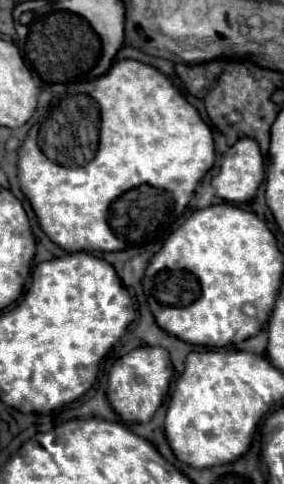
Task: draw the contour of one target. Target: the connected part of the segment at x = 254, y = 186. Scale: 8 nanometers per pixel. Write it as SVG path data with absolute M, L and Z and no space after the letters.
M239 139L223 157L219 175L211 185L217 197L231 203L251 201L263 181L263 157L255 139Z

